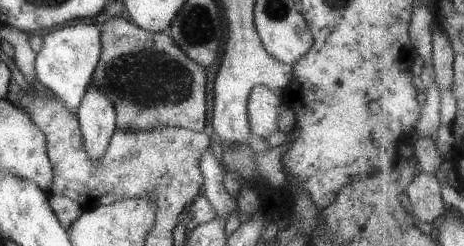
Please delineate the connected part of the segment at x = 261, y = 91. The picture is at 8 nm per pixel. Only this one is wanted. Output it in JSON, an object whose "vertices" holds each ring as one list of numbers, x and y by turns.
{"vertices":[[264,85,255,86,249,94,249,104,247,104,252,133,262,139,277,133,280,108,284,103,285,99,281,99,275,94,275,88,271,89]]}

